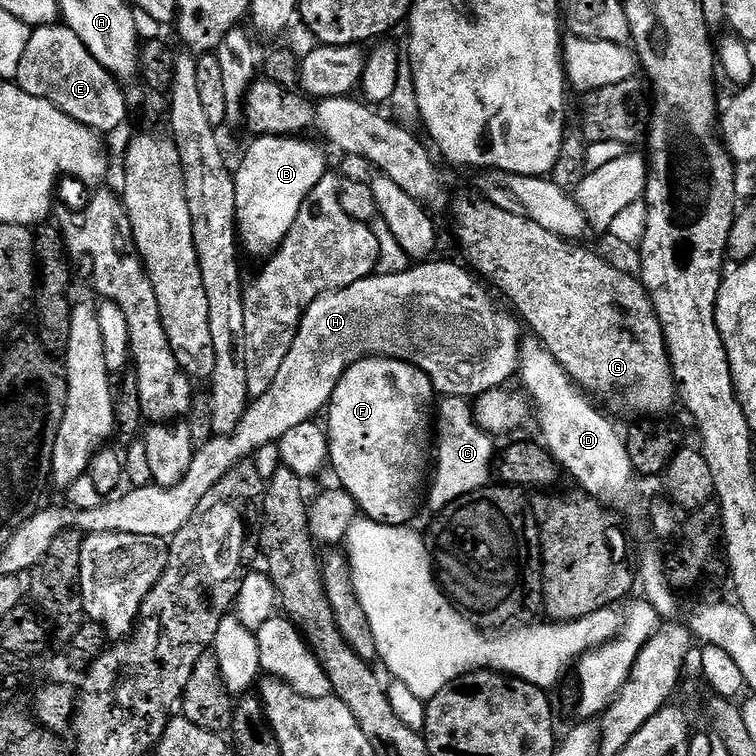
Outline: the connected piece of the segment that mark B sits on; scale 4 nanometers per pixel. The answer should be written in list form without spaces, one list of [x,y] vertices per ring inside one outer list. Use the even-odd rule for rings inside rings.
[[[258,136],[234,172],[239,239],[256,256],[267,258],[290,234],[307,196],[330,172],[324,152],[308,138]]]

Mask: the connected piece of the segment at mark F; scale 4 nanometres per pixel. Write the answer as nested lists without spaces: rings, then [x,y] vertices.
[[[370,356],[346,370],[331,404],[326,409],[328,460],[336,471],[339,487],[354,498],[367,519],[395,528],[411,525],[416,507],[422,504],[422,489],[430,472],[430,441],[434,436],[434,389],[431,378],[406,361]]]

